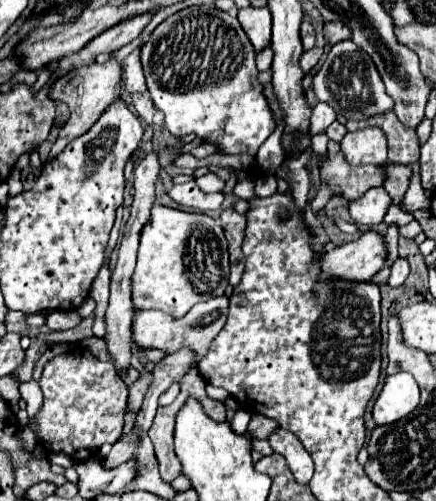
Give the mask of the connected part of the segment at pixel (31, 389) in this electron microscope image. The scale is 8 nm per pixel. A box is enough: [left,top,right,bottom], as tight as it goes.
[20,382,42,420]

